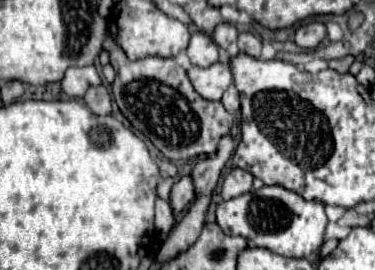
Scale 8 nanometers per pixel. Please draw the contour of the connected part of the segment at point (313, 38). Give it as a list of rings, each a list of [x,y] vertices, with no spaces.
[[[317,21],[305,23],[305,25],[301,25],[297,29],[295,43],[299,47],[303,47],[303,49],[315,49],[315,47],[319,47],[323,43],[325,35],[327,35],[327,29],[325,29],[323,23],[317,23]]]

